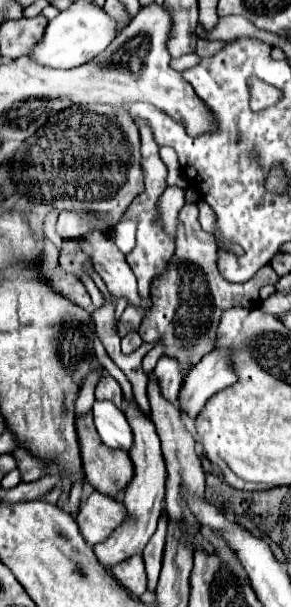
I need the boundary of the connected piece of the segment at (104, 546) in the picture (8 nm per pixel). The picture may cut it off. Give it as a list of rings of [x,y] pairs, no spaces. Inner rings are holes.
[[[128,405],[124,409],[128,423],[134,433],[134,445],[130,449],[130,459],[134,463],[134,479],[124,491],[124,507],[126,507],[126,519],[124,523],[102,543],[94,545],[94,553],[98,555],[98,561],[106,567],[112,567],[114,563],[120,563],[136,553],[142,553],[146,543],[156,531],[158,517],[162,513],[164,503],[164,483],[166,483],[166,467],[160,451],[160,439],[154,429],[154,423],[150,419],[142,419],[142,411],[138,411],[138,405]]]

